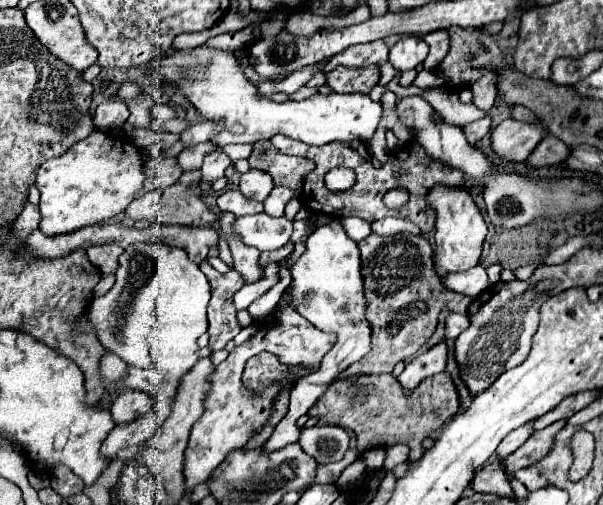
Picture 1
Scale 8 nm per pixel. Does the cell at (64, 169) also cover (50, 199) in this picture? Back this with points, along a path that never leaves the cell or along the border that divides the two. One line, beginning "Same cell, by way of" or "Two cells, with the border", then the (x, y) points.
Same cell, by way of (56, 189)

